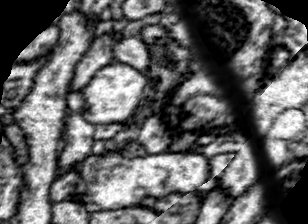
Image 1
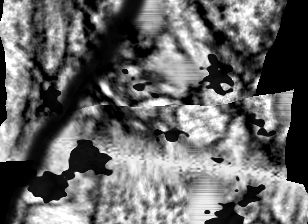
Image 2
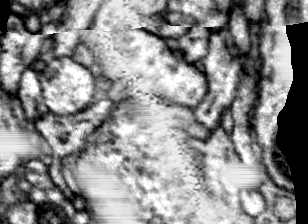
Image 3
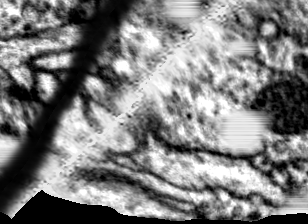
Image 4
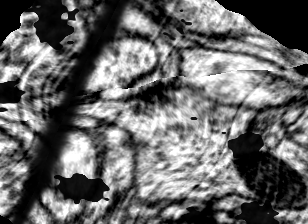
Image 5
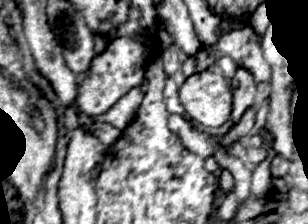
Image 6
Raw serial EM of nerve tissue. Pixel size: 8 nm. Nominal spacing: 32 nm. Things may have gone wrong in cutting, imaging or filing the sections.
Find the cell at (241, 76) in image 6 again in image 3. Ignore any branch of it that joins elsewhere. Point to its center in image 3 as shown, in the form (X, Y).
(29, 94)

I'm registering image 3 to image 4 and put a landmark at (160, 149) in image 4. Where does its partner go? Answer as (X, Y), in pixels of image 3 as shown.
(203, 148)

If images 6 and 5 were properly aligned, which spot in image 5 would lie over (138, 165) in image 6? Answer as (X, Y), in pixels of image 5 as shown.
(176, 130)

